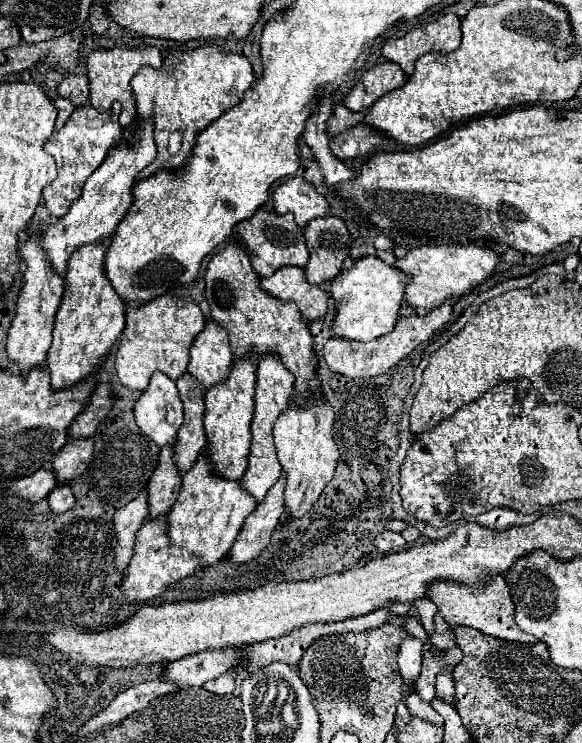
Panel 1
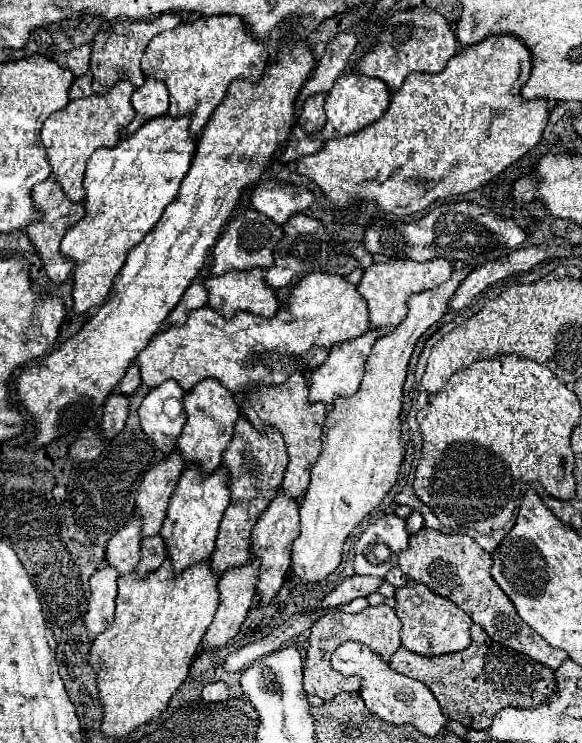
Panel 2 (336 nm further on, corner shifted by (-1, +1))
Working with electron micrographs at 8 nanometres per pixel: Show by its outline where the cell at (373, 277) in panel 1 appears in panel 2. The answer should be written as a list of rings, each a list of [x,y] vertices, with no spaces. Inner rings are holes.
[[[313,272],[297,282],[291,290],[289,302],[281,304],[273,318],[237,312],[231,320],[225,320],[209,306],[193,310],[183,328],[159,332],[147,344],[147,348],[137,356],[139,366],[133,362],[127,368],[119,392],[131,396],[139,388],[141,380],[155,388],[169,378],[177,380],[185,392],[191,392],[195,384],[205,378],[219,380],[233,394],[259,384],[277,386],[283,384],[295,368],[303,374],[313,372],[325,362],[333,344],[353,340],[367,330],[367,304],[361,300],[355,286],[341,276]]]

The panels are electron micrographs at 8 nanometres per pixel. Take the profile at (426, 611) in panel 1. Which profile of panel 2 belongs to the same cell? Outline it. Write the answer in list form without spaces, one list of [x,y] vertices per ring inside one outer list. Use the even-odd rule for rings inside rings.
[[[395,566],[395,568],[391,568],[391,570],[389,570],[389,574],[387,574],[385,578],[387,578],[387,582],[389,582],[389,584],[393,584],[395,588],[401,588],[401,586],[407,582],[407,576],[405,576],[405,574],[401,572],[401,568],[397,568],[397,566]]]

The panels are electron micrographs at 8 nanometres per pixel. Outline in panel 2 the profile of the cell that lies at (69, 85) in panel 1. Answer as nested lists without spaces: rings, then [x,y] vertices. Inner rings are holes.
[[[83,44],[71,52],[55,56],[59,66],[69,68],[75,76],[83,76],[89,72],[89,54],[91,54],[91,44]]]

